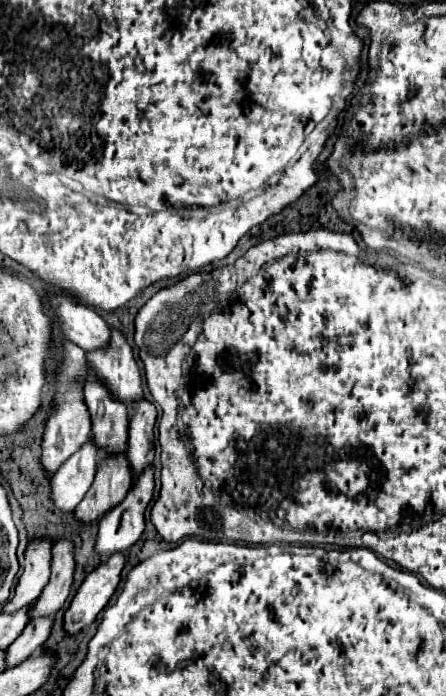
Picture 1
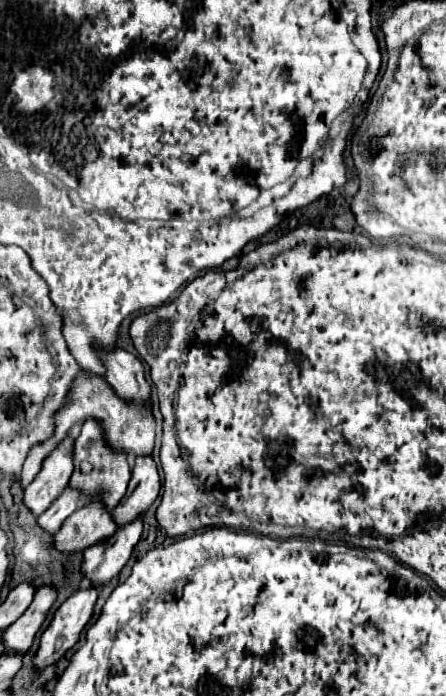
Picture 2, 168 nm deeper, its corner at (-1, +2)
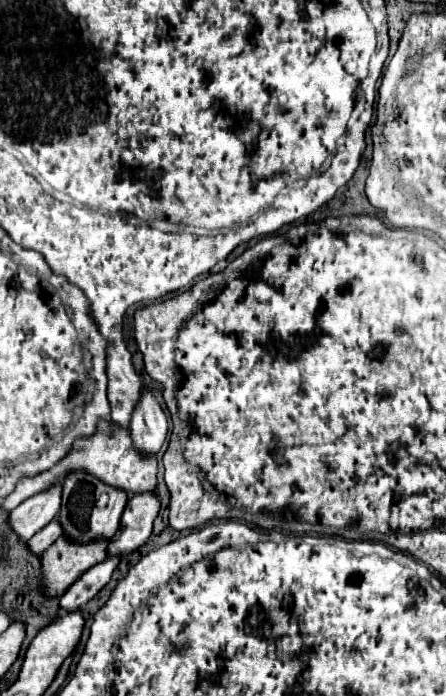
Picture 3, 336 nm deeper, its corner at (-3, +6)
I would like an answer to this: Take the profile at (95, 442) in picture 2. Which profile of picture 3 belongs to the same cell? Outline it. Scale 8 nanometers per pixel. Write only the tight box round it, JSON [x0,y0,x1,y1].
[58,473,128,543]

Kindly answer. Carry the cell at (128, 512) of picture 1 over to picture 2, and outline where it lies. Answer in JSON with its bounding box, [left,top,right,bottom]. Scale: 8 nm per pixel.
[82,517,142,585]

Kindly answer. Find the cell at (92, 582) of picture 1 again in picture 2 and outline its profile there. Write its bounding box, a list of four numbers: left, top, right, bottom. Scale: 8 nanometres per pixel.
[34,585,100,669]

